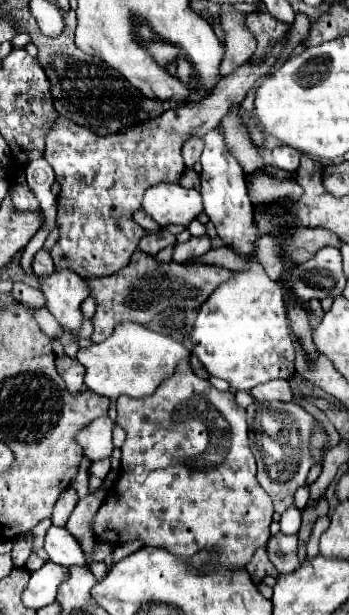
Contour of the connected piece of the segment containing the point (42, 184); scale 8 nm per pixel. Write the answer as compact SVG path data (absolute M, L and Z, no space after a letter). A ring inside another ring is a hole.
M44 158L40 160L32 160L26 166L26 182L28 188L34 192L34 196L40 202L40 208L44 212L44 223L40 230L27 244L23 250L21 266L26 270L26 274L32 274L30 262L32 262L35 254L43 247L45 240L55 227L56 221L56 196L52 194L50 186L54 184L54 170L48 166L48 162Z

